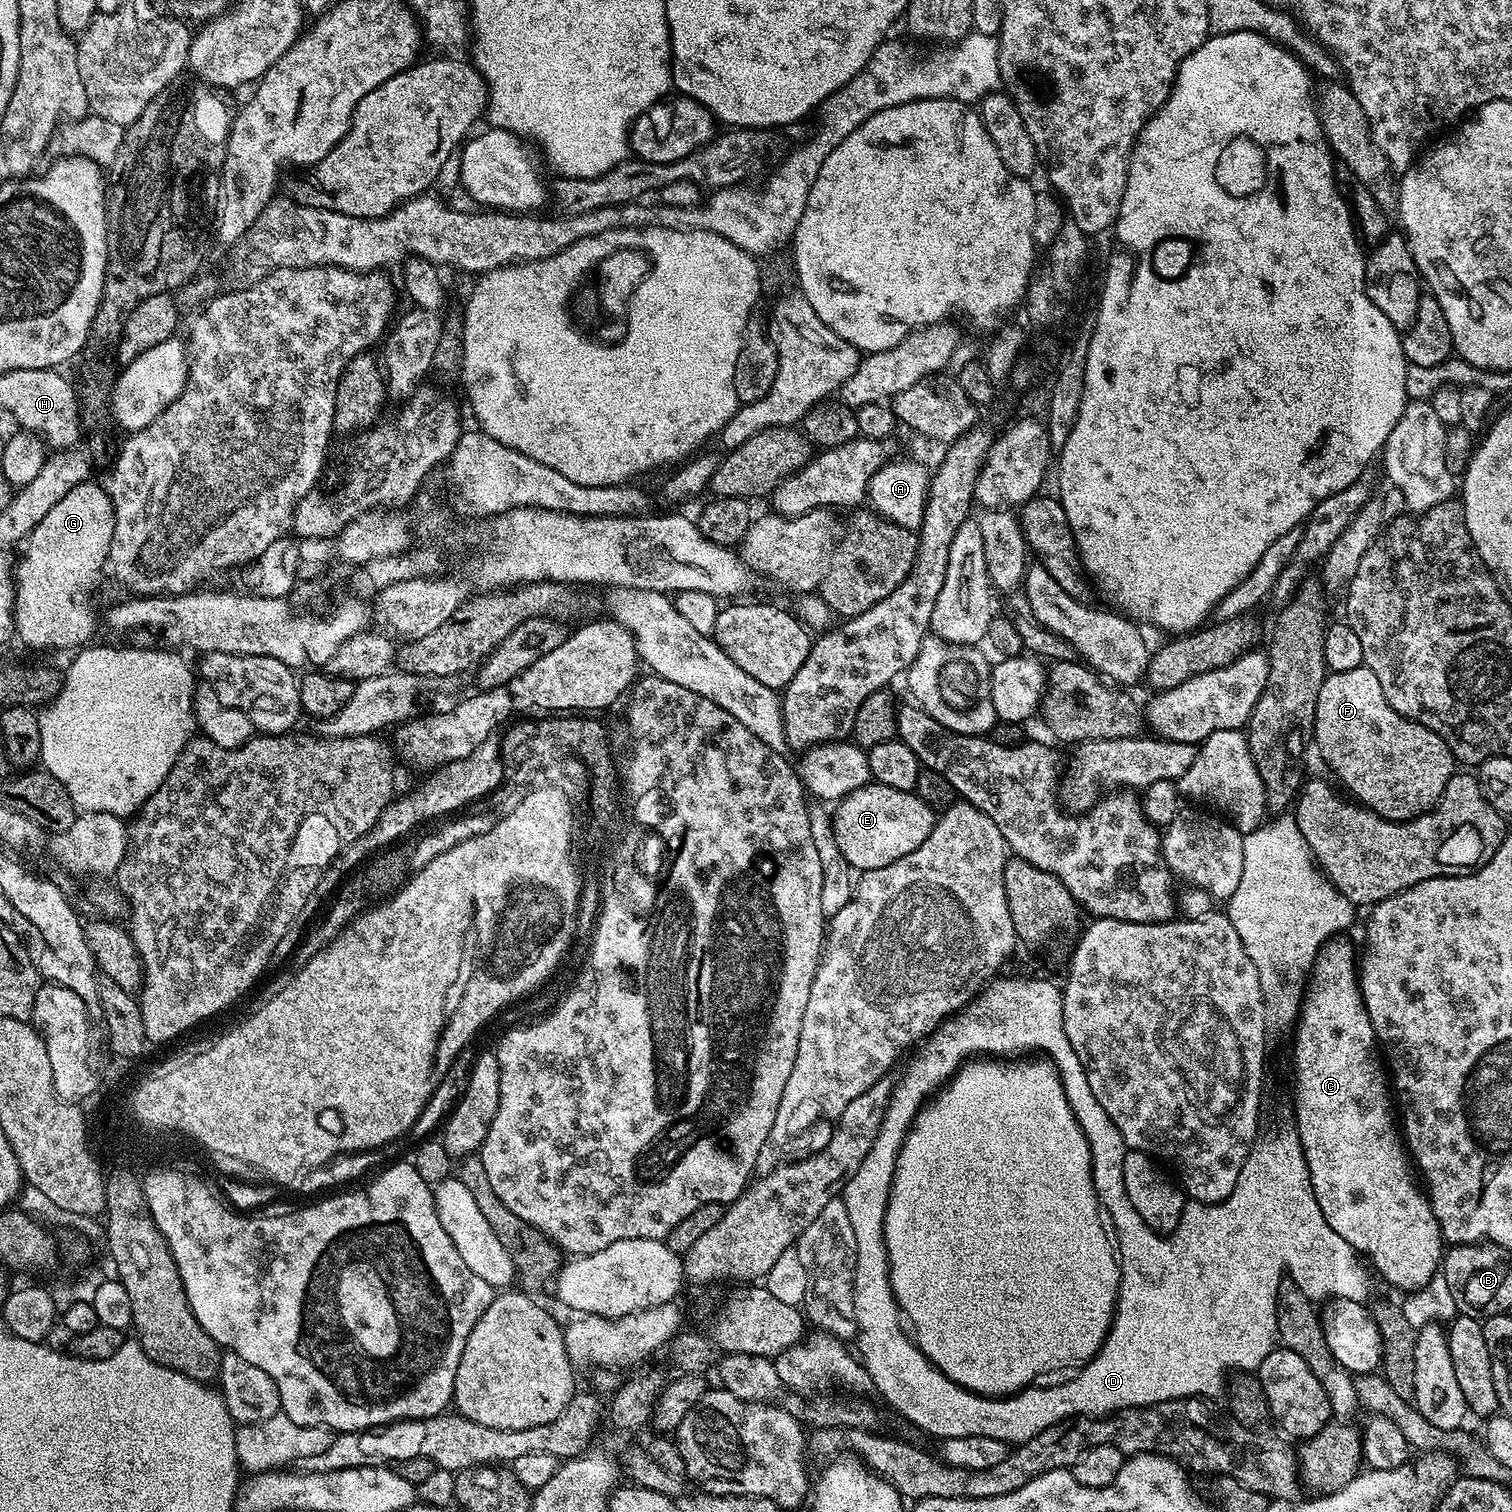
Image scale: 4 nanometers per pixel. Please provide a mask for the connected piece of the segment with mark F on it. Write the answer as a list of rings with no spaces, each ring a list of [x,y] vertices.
[[[1366,667],[1347,668],[1341,672],[1329,671],[1321,682],[1314,699],[1316,713],[1312,716],[1312,736],[1316,739],[1316,748],[1320,756],[1332,767],[1332,772],[1353,792],[1351,795],[1363,807],[1397,821],[1411,813],[1419,800],[1427,796],[1435,797],[1449,778],[1454,775],[1454,757],[1438,734],[1394,710],[1374,678],[1374,670]]]

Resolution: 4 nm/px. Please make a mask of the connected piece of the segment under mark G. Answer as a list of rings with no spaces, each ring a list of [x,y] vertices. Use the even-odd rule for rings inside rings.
[[[87,480],[82,483],[80,483],[78,486],[74,487],[73,490],[70,490],[69,494],[66,494],[65,498],[62,498],[61,501],[57,503],[52,509],[49,510],[49,512],[46,513],[46,516],[38,522],[36,527],[32,530],[31,534],[27,536],[25,539],[24,545],[25,546],[22,556],[17,559],[17,562],[15,563],[14,566],[14,573],[13,573],[13,588],[15,590],[15,602],[13,604],[13,627],[14,627],[14,632],[15,635],[17,636],[17,639],[19,638],[28,646],[32,648],[72,648],[71,650],[76,650],[79,649],[80,647],[83,647],[84,645],[87,645],[91,640],[89,640],[94,632],[94,618],[92,615],[90,615],[90,598],[100,580],[100,572],[102,576],[102,571],[105,569],[105,566],[107,565],[107,559],[108,559],[108,554],[109,554],[109,546],[110,546],[110,538],[113,537],[113,504],[112,500],[108,496],[108,491],[103,485],[96,485],[93,483],[94,481],[92,480]]]

